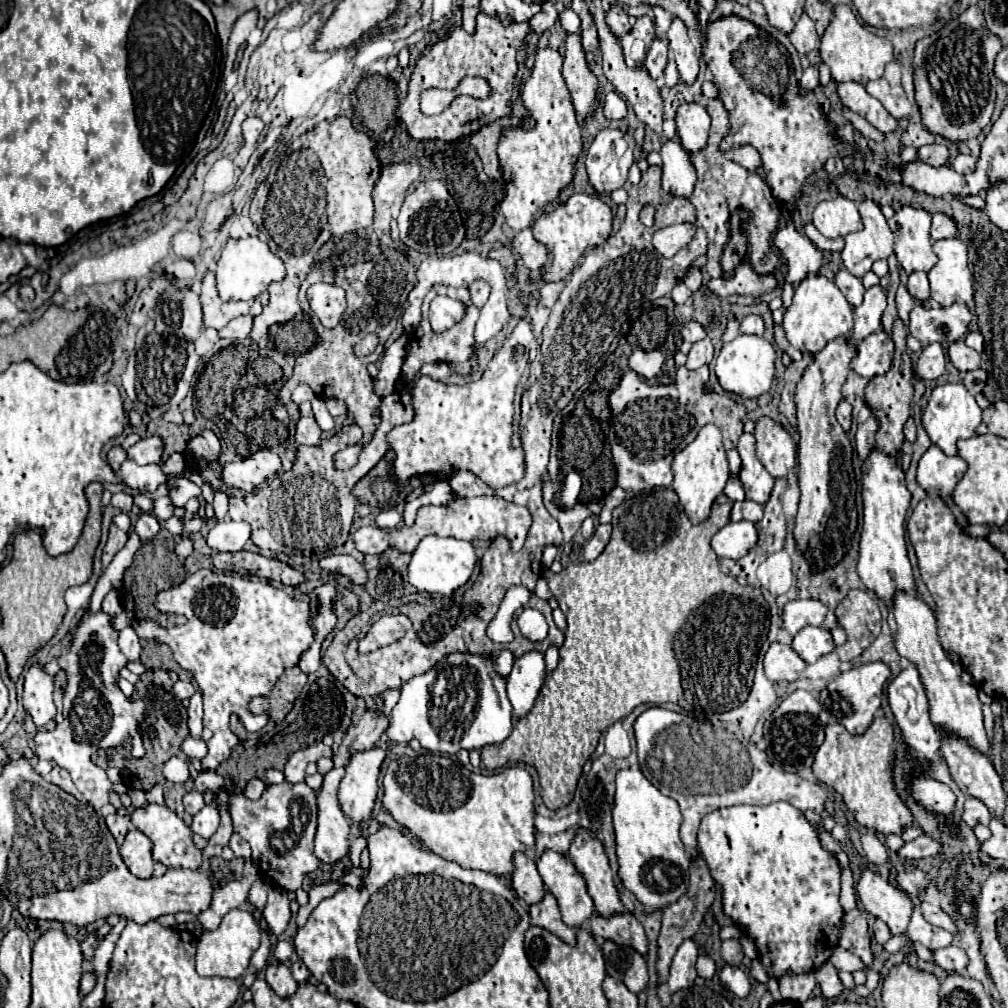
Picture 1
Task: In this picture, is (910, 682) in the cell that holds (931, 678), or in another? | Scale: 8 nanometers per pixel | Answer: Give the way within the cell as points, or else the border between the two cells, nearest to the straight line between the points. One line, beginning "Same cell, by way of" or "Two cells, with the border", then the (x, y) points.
Two cells, with the border (911, 663), (916, 665), (919, 670), (920, 678), (925, 686), (928, 697), (932, 724), (934, 724), (936, 730), (942, 736)

